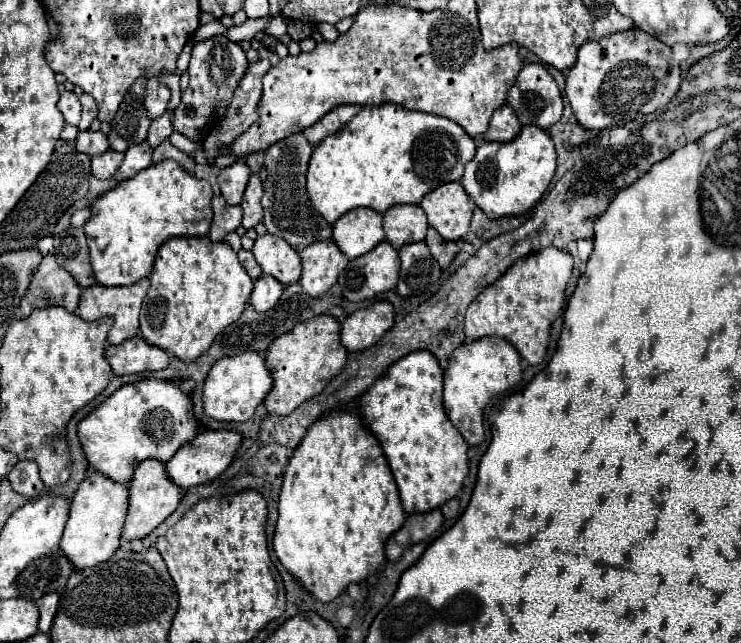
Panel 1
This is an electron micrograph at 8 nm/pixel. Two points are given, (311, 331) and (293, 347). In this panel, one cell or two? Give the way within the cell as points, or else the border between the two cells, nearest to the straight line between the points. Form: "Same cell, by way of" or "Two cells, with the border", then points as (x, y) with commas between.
Same cell, by way of (305, 342)

